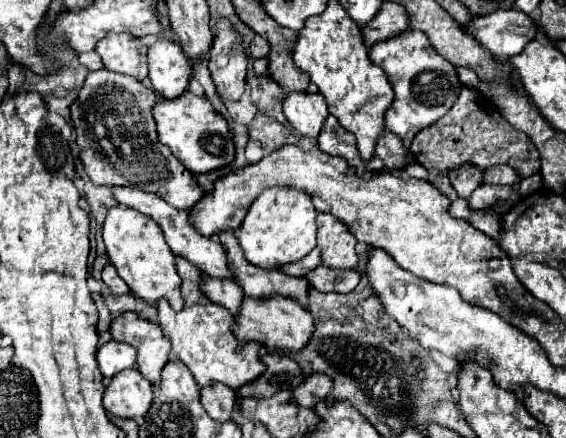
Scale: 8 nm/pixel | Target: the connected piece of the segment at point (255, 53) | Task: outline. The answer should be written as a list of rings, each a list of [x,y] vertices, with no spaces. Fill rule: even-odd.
[[[255,36],[255,38],[251,40],[249,50],[251,50],[251,56],[253,56],[253,58],[261,58],[261,56],[267,56],[267,52],[269,52],[269,44],[267,44],[265,38]]]

